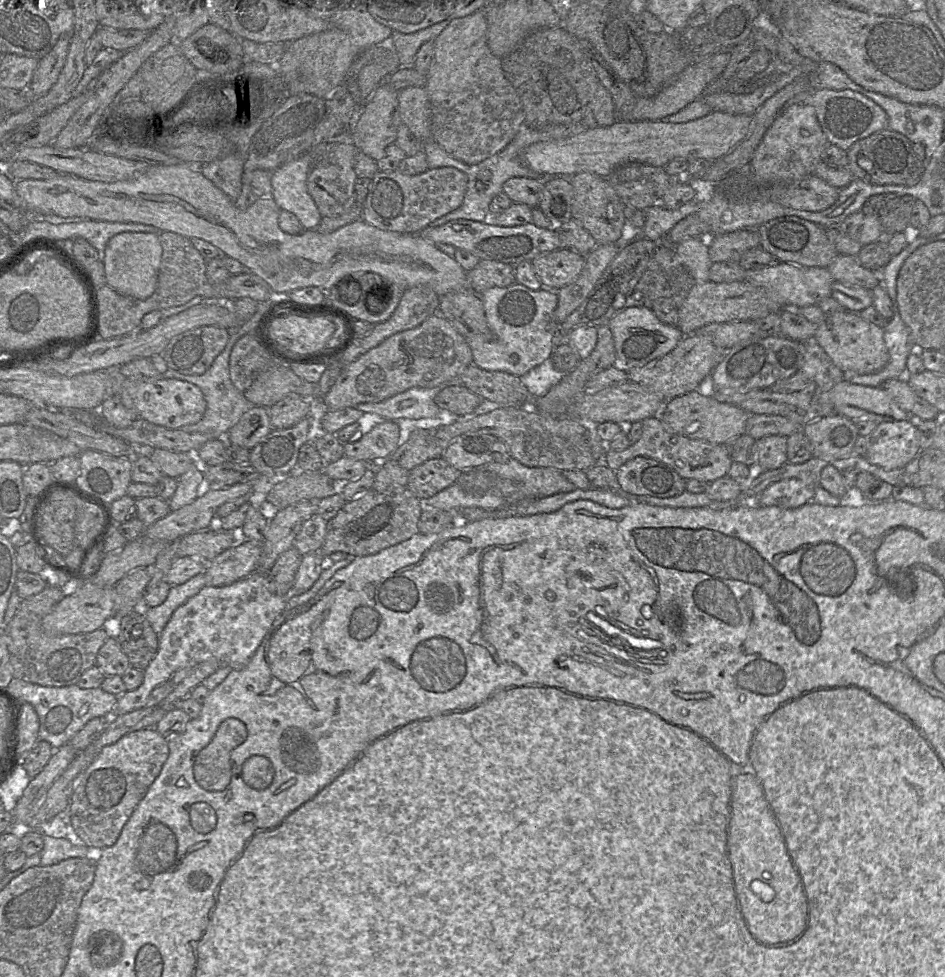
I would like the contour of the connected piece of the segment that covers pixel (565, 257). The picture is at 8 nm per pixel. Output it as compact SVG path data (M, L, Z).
M562 248L540 254L531 261L538 280L556 290L572 283L581 274L585 256Z

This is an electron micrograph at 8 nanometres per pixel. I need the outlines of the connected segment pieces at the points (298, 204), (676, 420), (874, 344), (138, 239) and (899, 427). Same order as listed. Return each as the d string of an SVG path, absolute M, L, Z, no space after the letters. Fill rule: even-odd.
M306 152L271 173L271 197L281 210L293 213L305 230L316 229L322 216L307 190L311 155Z
M698 390L666 401L658 415L661 421L675 433L714 444L725 444L745 434L749 416L750 414L740 407L718 401L713 396L705 396Z
M846 309L827 314L824 321L817 325L813 341L846 373L875 374L883 370L889 362L883 328L861 318L859 313Z
M123 232L113 236L107 243L104 254L106 284L120 294L144 300L157 287L162 246L159 236L152 233Z
M915 419L881 422L869 439L866 459L886 470L903 468L921 452Z

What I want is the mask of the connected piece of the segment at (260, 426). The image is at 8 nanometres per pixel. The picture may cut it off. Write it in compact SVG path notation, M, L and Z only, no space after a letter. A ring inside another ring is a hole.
M255 406L227 432L225 441L251 450L272 431L268 408Z

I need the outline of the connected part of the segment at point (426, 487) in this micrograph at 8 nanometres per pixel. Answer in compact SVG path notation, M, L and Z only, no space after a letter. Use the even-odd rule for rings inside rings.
M443 457L432 458L409 471L407 488L420 500L430 498L456 483L461 472Z

